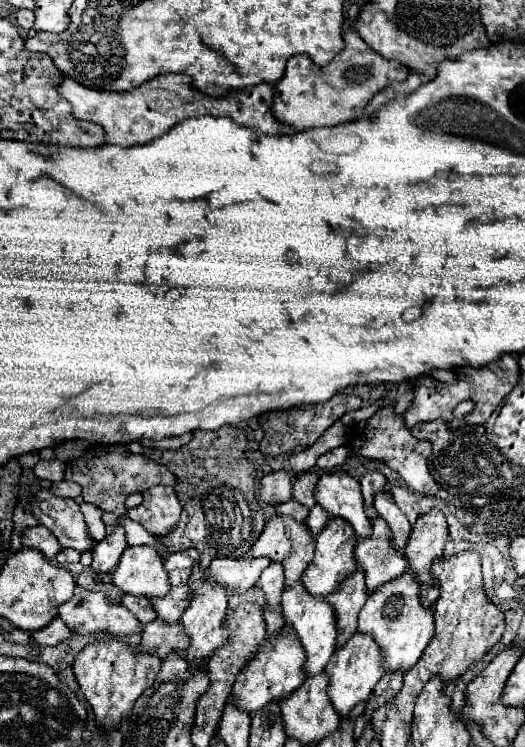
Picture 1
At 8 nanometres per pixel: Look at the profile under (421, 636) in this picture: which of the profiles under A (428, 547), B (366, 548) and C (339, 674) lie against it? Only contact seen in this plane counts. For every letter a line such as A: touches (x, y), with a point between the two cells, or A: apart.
A: touches (419, 588)
B: touches (390, 580)
C: touches (378, 648)

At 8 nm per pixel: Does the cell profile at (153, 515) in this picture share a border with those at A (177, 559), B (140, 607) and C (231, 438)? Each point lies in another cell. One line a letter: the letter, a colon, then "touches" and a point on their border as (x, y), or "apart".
A: apart
B: apart
C: touches (175, 492)

